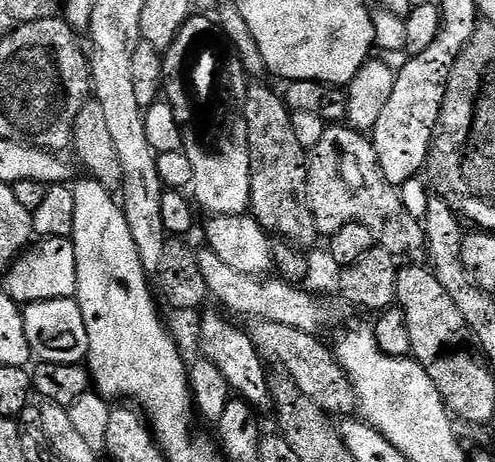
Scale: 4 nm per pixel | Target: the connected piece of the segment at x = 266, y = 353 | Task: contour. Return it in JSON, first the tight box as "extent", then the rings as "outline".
{"extent":[248,320,358,417],"outline":[[[253,320],[248,327],[250,339],[262,354],[267,364],[279,363],[287,371],[289,382],[295,383],[308,399],[316,401],[320,409],[331,416],[338,417],[350,413],[358,407],[358,394],[346,376],[346,370],[338,361],[338,356],[321,343],[318,335],[310,335],[307,331],[292,329],[288,325],[276,325],[276,321]]]}

